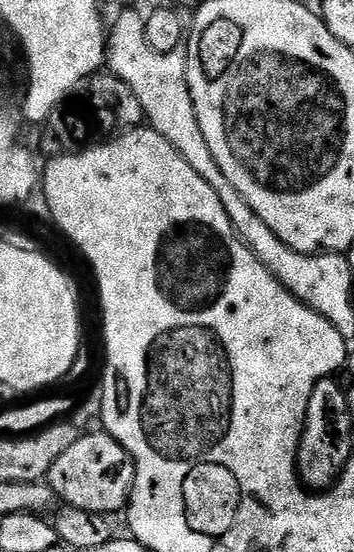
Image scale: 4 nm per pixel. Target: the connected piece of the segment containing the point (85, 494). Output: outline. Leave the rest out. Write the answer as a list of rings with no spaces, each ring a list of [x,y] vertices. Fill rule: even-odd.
[[[97,431],[98,433],[90,433],[80,435],[76,439],[76,443],[72,443],[72,447],[68,447],[68,451],[64,451],[64,455],[60,455],[60,459],[56,459],[56,463],[52,463],[48,474],[48,483],[52,487],[55,498],[62,505],[71,505],[72,507],[80,507],[80,511],[88,511],[89,513],[105,513],[107,515],[121,514],[127,508],[130,491],[134,488],[134,461],[126,453],[124,446],[114,437],[105,431]]]

